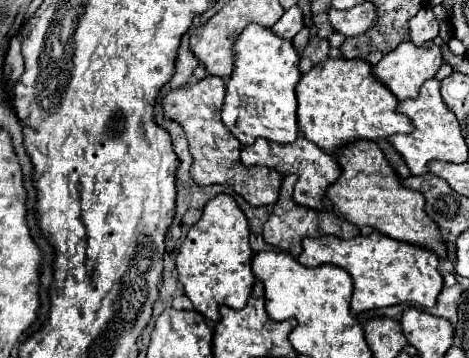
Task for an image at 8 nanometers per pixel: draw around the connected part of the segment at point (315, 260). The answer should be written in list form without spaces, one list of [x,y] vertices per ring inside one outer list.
[[[371,232],[371,236],[357,236],[351,240],[341,240],[335,236],[307,238],[303,240],[299,262],[309,268],[315,268],[319,264],[335,264],[345,268],[351,274],[355,286],[351,298],[353,312],[365,312],[403,302],[431,308],[435,306],[435,300],[443,288],[443,276],[439,274],[439,256],[433,250],[393,240],[381,232]]]

